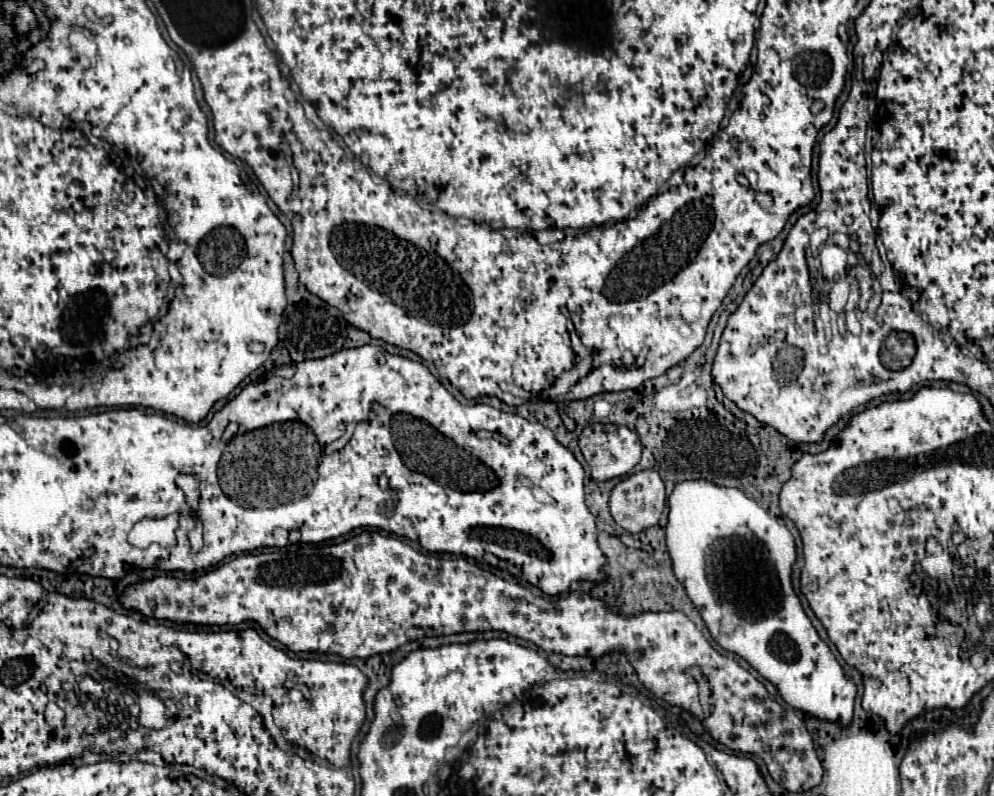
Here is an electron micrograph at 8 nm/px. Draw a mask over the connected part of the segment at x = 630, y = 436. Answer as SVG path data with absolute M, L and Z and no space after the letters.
M591 424L587 426L579 436L581 452L591 468L591 476L595 480L611 480L619 476L627 476L641 458L641 442L635 432L631 432L627 426L615 426L615 424Z

